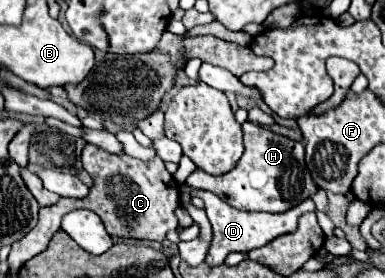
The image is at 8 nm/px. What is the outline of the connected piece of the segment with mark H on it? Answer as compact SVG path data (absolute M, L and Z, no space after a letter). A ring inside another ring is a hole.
M253 122L243 124L243 136L245 136L245 152L233 170L221 176L213 176L205 174L201 168L195 168L195 172L189 174L185 182L193 188L215 192L221 200L229 202L237 210L285 212L311 196L311 174L303 160L305 148L301 142L279 136ZM253 170L257 170L257 182Z

